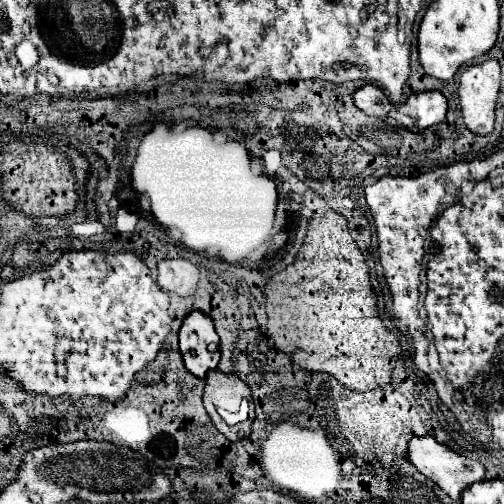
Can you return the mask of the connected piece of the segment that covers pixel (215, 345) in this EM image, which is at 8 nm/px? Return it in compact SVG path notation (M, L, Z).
M200 310L186 314L180 326L180 352L188 372L198 378L204 378L208 370L218 366L220 340L208 314L204 316Z

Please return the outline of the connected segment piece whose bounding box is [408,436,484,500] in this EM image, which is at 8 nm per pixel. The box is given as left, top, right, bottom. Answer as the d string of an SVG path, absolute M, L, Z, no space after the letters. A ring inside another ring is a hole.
M420 436L420 438L412 438L408 444L408 458L410 462L432 482L436 482L450 498L460 500L460 494L466 486L474 484L474 482L482 482L484 480L484 464L470 460L458 452L454 452L452 448L436 442L434 436Z

